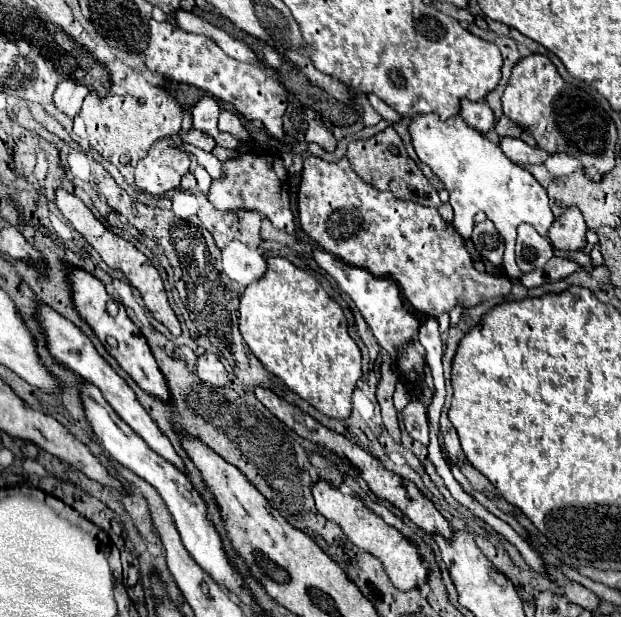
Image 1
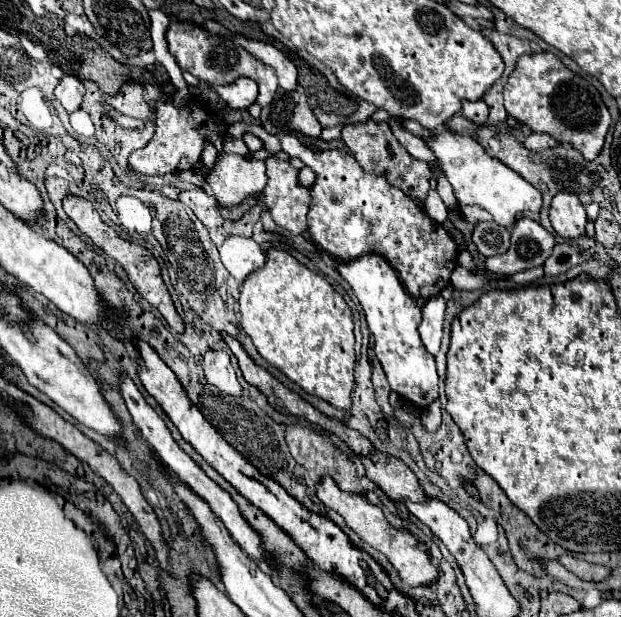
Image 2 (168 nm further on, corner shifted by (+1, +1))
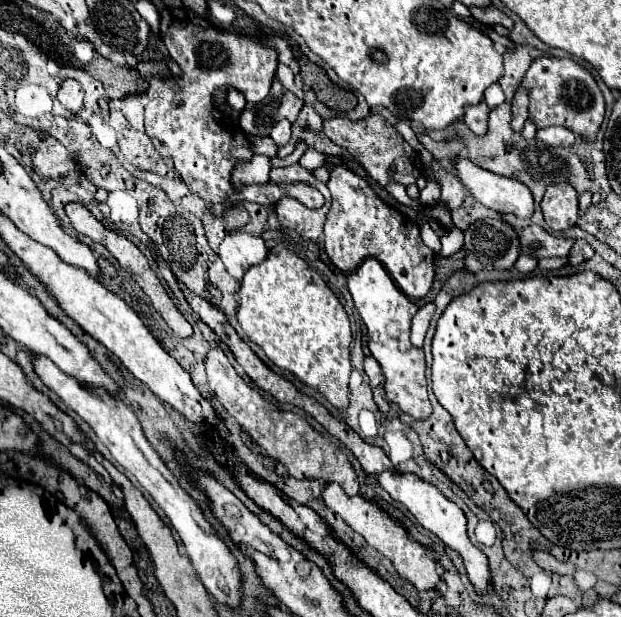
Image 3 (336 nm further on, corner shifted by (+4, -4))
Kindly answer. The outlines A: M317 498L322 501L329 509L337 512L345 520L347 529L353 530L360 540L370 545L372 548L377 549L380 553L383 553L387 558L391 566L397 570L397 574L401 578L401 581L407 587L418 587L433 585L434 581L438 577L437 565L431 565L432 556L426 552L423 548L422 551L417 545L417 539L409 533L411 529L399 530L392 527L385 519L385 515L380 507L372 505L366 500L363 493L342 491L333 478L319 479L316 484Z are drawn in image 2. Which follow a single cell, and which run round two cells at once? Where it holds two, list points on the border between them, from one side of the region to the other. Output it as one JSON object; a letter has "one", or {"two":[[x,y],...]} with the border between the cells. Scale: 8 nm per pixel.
{"A":"one"}

